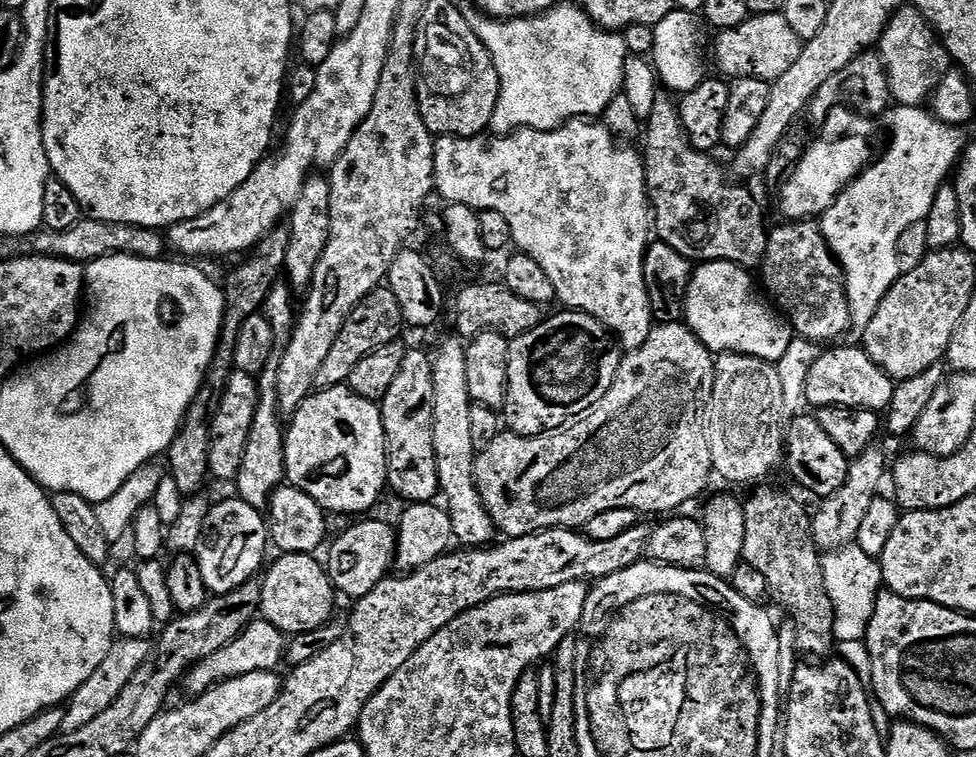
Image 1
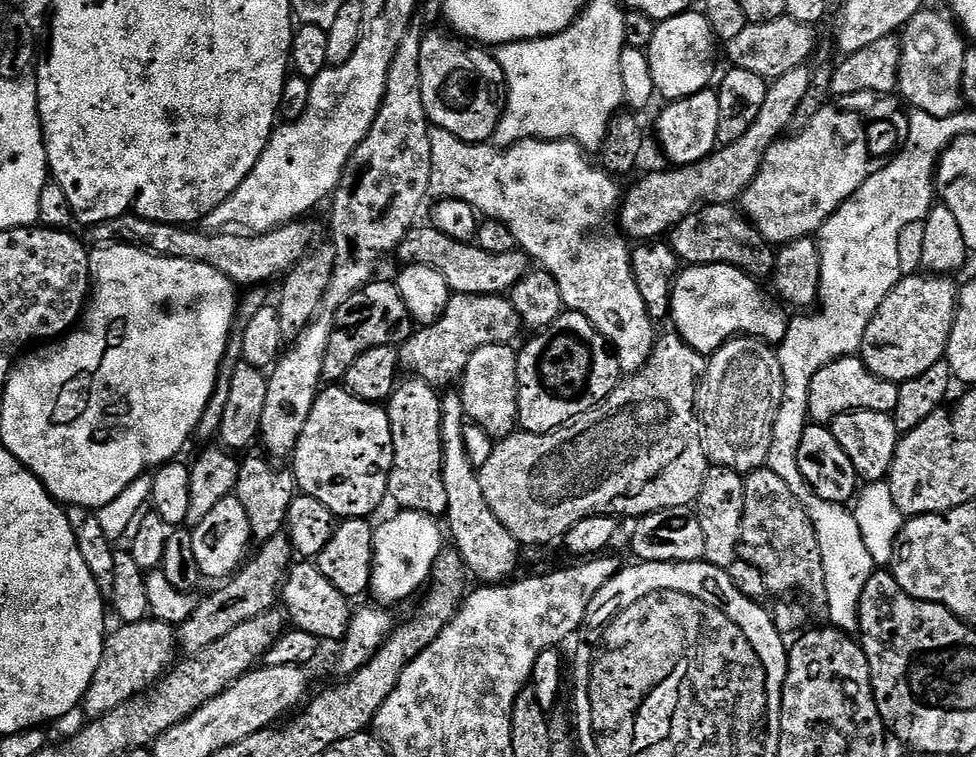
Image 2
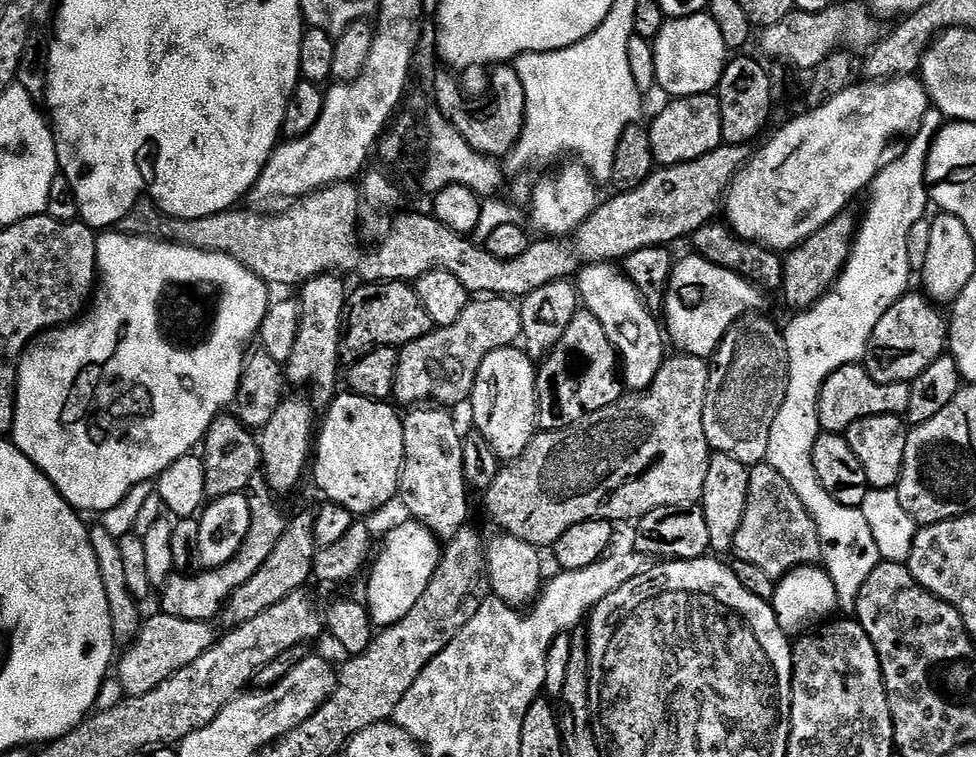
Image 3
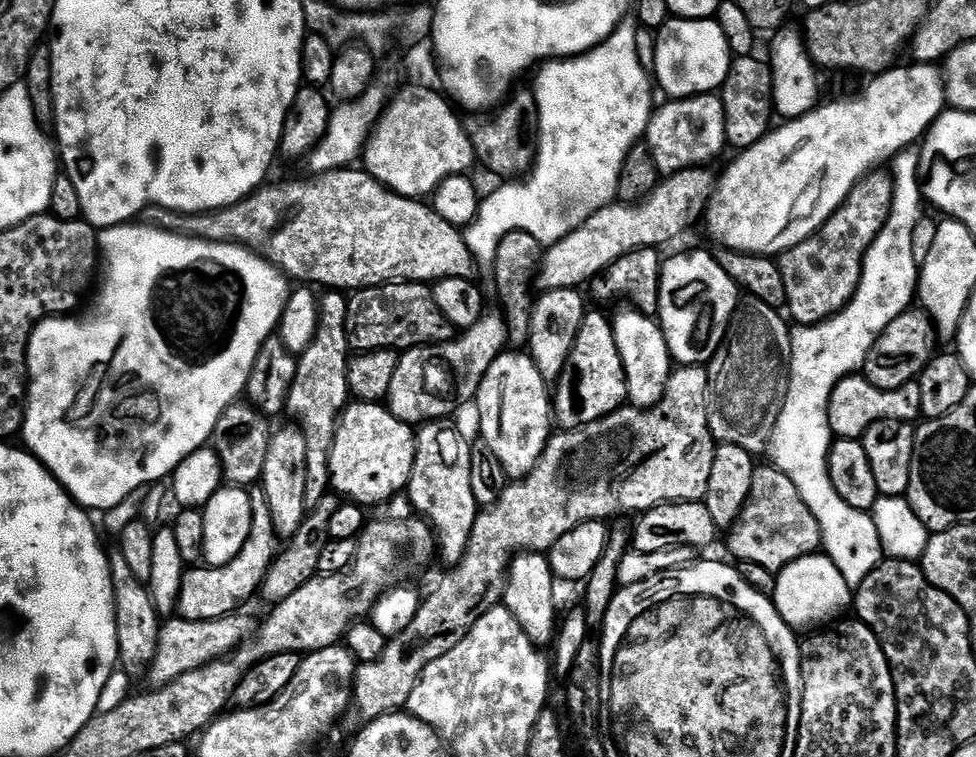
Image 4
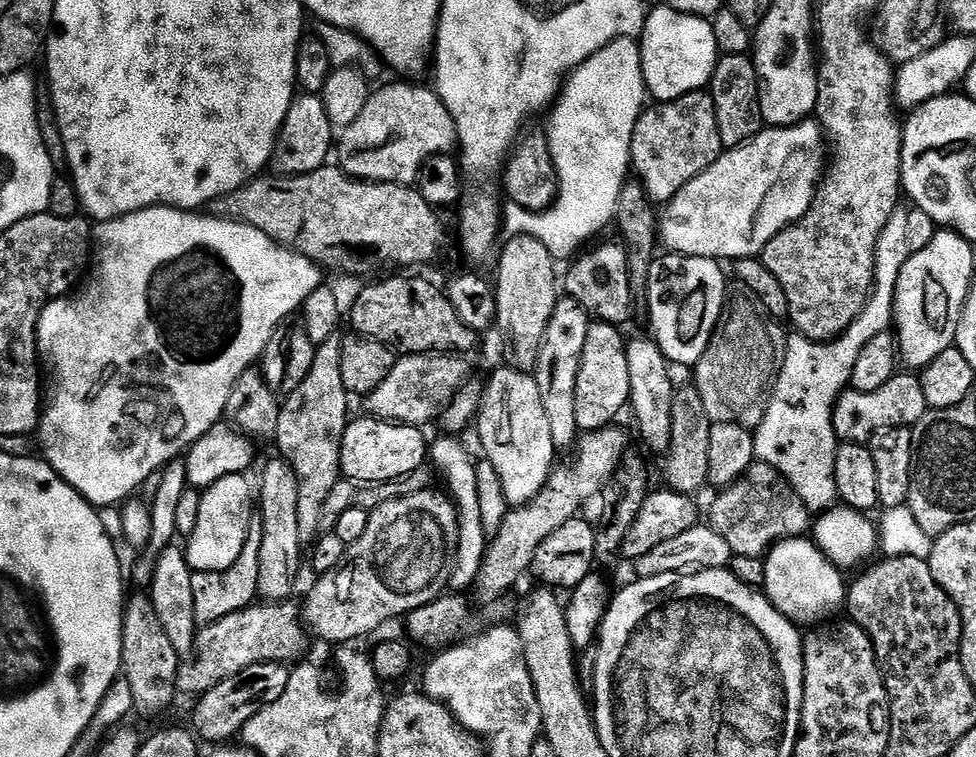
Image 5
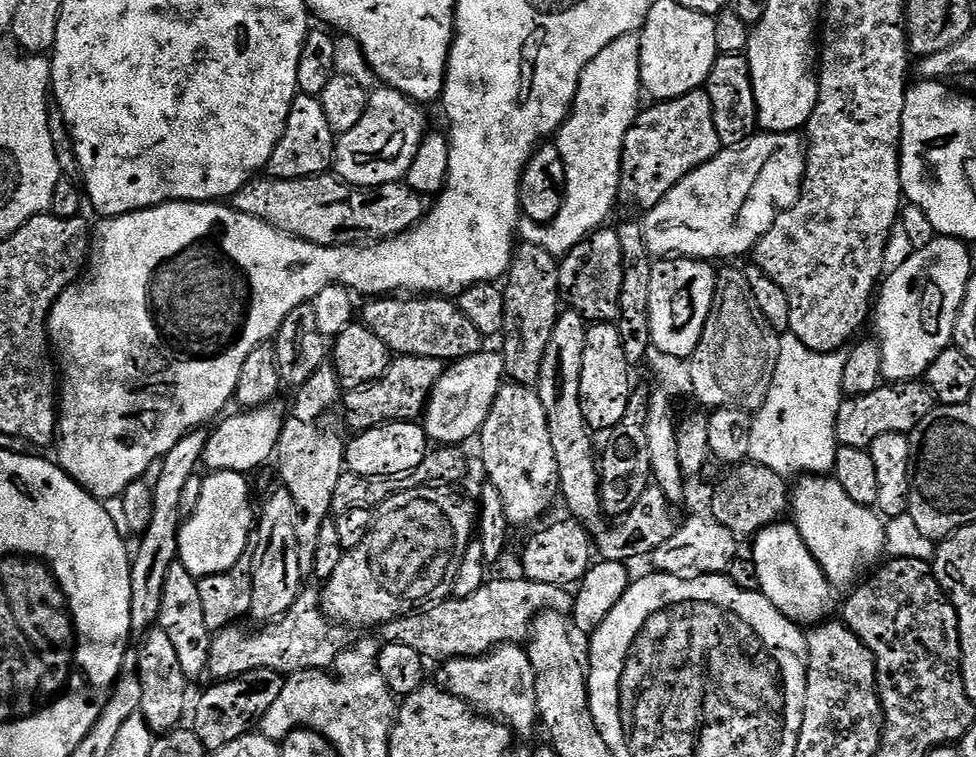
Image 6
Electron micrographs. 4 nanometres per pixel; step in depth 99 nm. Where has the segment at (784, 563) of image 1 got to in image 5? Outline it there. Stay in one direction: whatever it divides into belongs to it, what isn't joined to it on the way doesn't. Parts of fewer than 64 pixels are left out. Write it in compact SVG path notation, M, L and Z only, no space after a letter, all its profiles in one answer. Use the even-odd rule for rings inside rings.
M752 463L739 480L717 496L720 497L712 504L710 527L726 538L730 550L738 556L767 557L780 541L803 537L814 520L791 482L769 464Z

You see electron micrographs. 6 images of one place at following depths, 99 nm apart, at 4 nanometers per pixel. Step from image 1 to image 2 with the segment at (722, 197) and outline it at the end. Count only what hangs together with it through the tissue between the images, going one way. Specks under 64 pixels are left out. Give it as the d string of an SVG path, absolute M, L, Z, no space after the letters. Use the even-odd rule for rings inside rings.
M706 204L691 212L670 233L670 243L685 265L725 264L753 278L771 277L776 268L777 249L764 239L752 221L732 204Z

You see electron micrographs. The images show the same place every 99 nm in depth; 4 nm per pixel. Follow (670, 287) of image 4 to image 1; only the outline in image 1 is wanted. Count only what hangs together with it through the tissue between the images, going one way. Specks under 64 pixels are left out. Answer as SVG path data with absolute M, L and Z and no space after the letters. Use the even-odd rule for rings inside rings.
M715 260L714 262L710 262L709 264L701 263L699 265L699 267L697 267L695 269L695 271L693 271L692 281L688 283L688 295L684 297L684 315L686 317L686 323L687 323L688 327L691 328L691 330L695 334L695 336L698 337L698 339L700 341L702 341L703 344L708 347L709 352L711 352L713 354L727 354L729 352L741 352L741 354L744 356L753 356L754 358L762 358L766 362L770 362L771 364L774 364L774 365L779 365L780 359L782 359L784 357L784 355L786 354L786 350L790 350L790 346L792 345L792 342L794 339L794 333L793 333L788 321L784 319L783 315L781 315L781 313L779 311L777 311L777 309L775 307L773 307L773 305L771 303L769 303L769 301L767 299L762 298L761 293L758 291L758 288L757 288L758 293L756 293L756 288L754 285L752 285L752 280L748 276L751 276L749 269L740 268L737 264L731 264L730 262L718 262L717 260Z

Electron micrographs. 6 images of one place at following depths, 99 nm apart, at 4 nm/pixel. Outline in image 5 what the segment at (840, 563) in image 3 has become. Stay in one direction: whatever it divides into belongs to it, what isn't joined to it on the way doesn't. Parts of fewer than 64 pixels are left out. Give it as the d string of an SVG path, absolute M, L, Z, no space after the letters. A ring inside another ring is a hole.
M897 210L886 222L886 226L878 238L876 279L872 286L872 294L868 297L866 306L862 310L862 314L858 314L856 321L835 340L817 342L799 334L792 334L788 344L786 340L786 351L782 356L782 371L776 380L776 390L772 394L772 402L768 406L766 418L754 432L756 460L761 464L774 466L774 470L782 473L794 486L794 490L800 495L809 512L813 514L828 512L838 500L836 480L832 476L838 447L836 431L832 425L832 408L836 405L840 393L851 385L854 366L858 366L858 354L862 354L866 342L870 342L870 338L874 338L878 334L889 331L894 324L898 278L902 274L902 266L908 261L910 255L906 236L908 215L907 211Z

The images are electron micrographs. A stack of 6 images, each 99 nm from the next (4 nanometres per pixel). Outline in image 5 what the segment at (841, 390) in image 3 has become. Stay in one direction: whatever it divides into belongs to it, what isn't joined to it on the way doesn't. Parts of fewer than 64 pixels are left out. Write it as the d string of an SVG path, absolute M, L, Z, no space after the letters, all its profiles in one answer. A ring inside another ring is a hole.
M897 374L886 386L873 392L857 392L845 390L840 393L836 405L832 408L832 425L836 431L837 441L868 442L878 430L898 426L912 428L930 410L926 402L926 394L922 394L922 382L919 375Z

